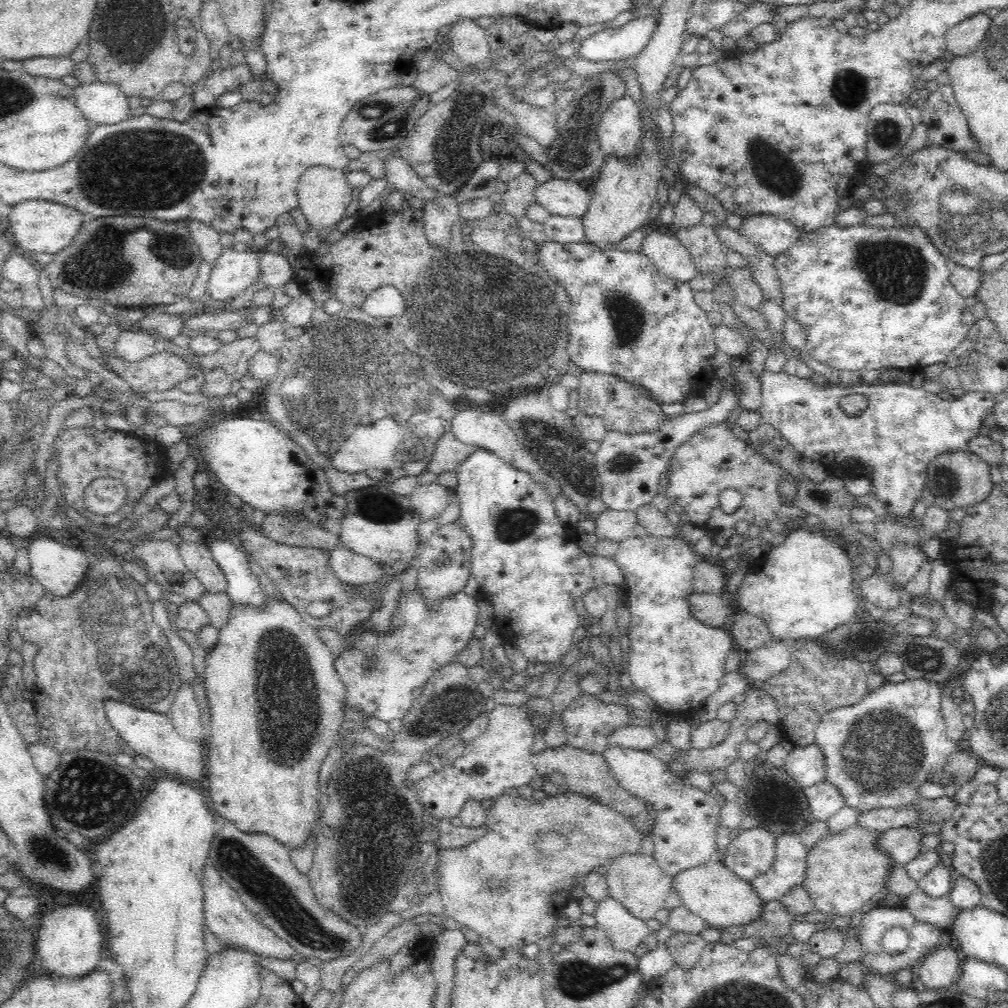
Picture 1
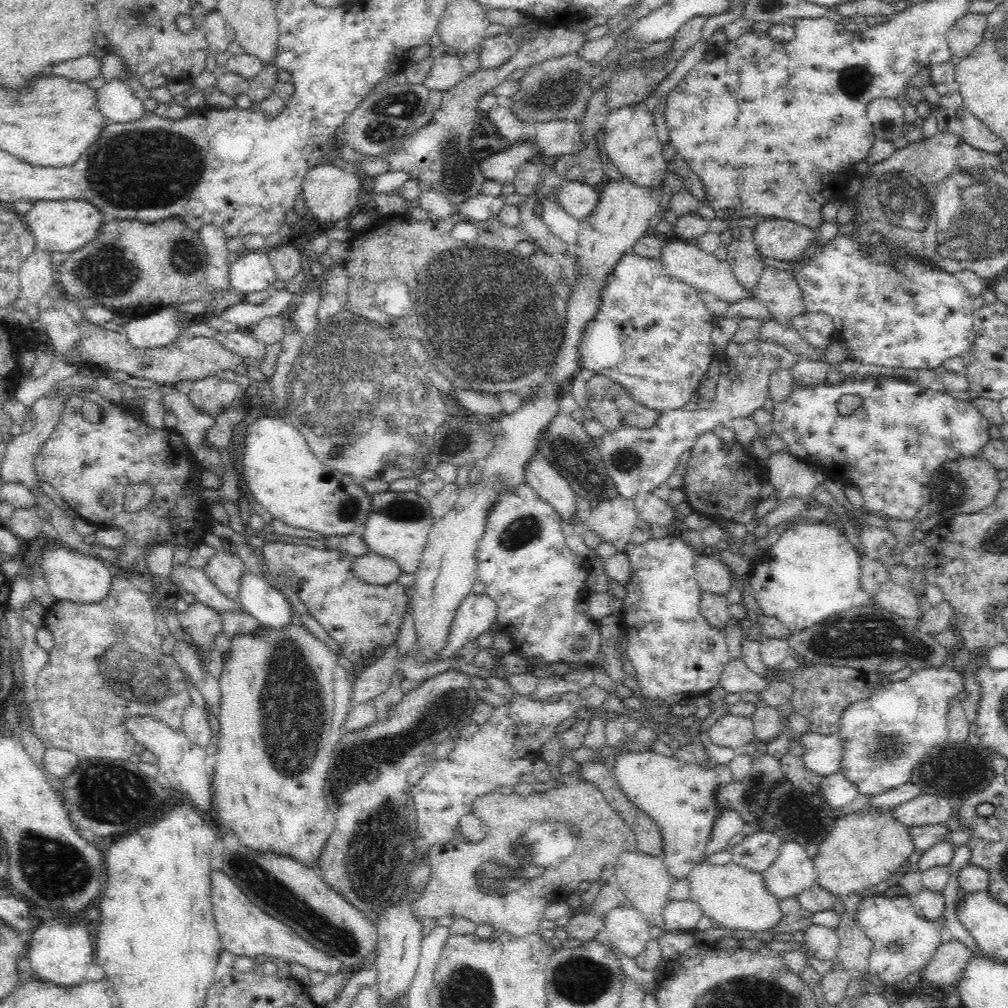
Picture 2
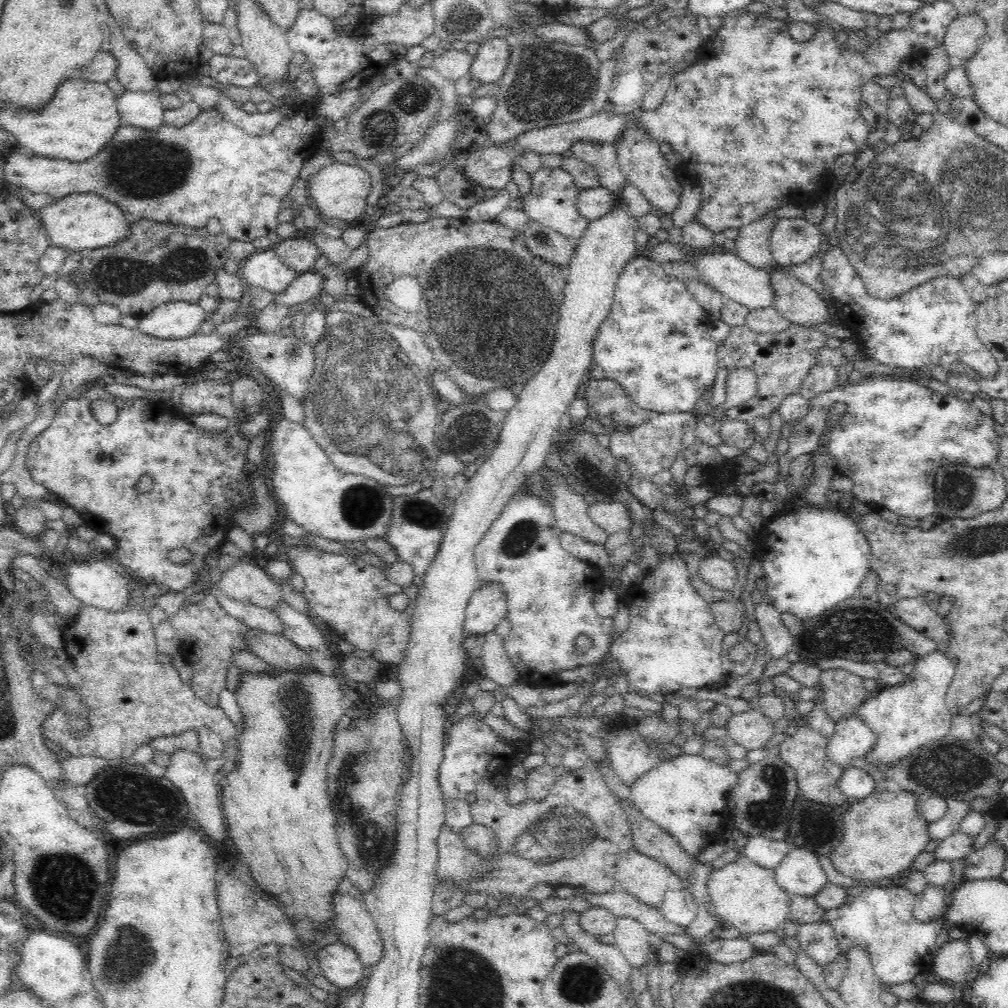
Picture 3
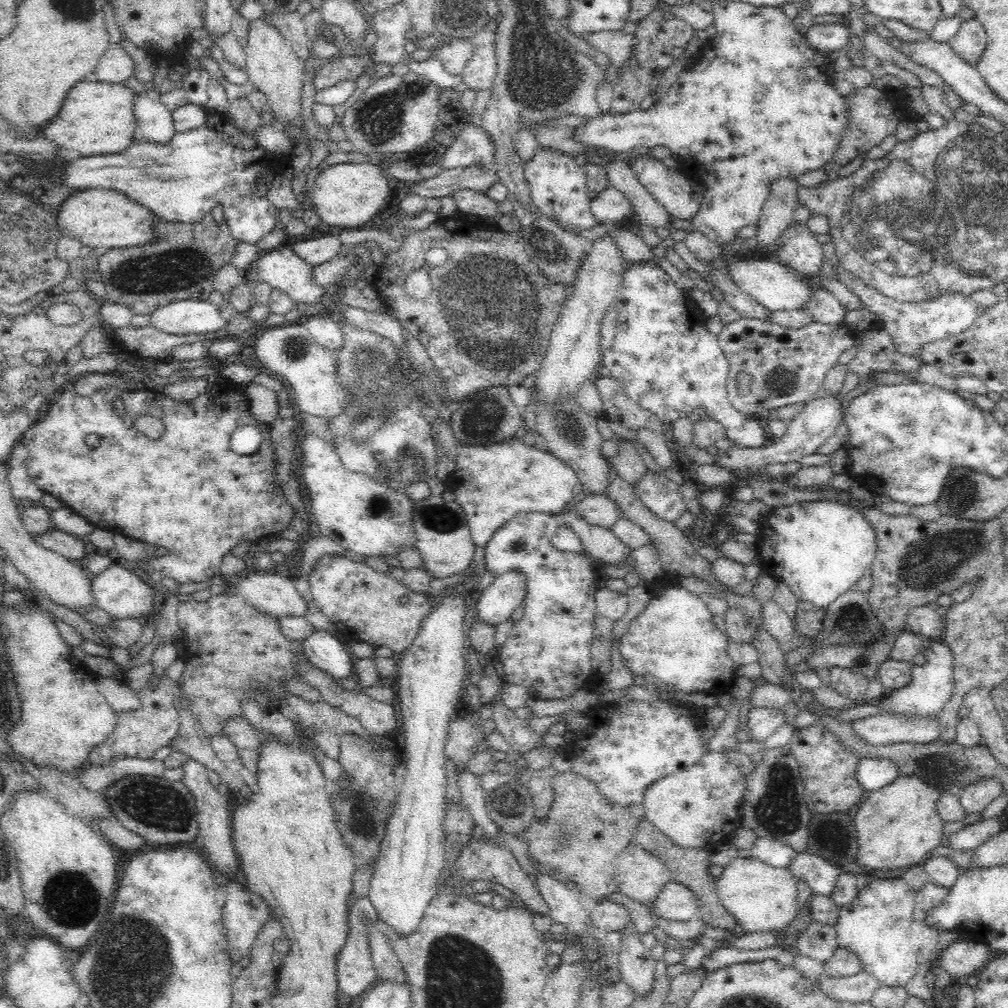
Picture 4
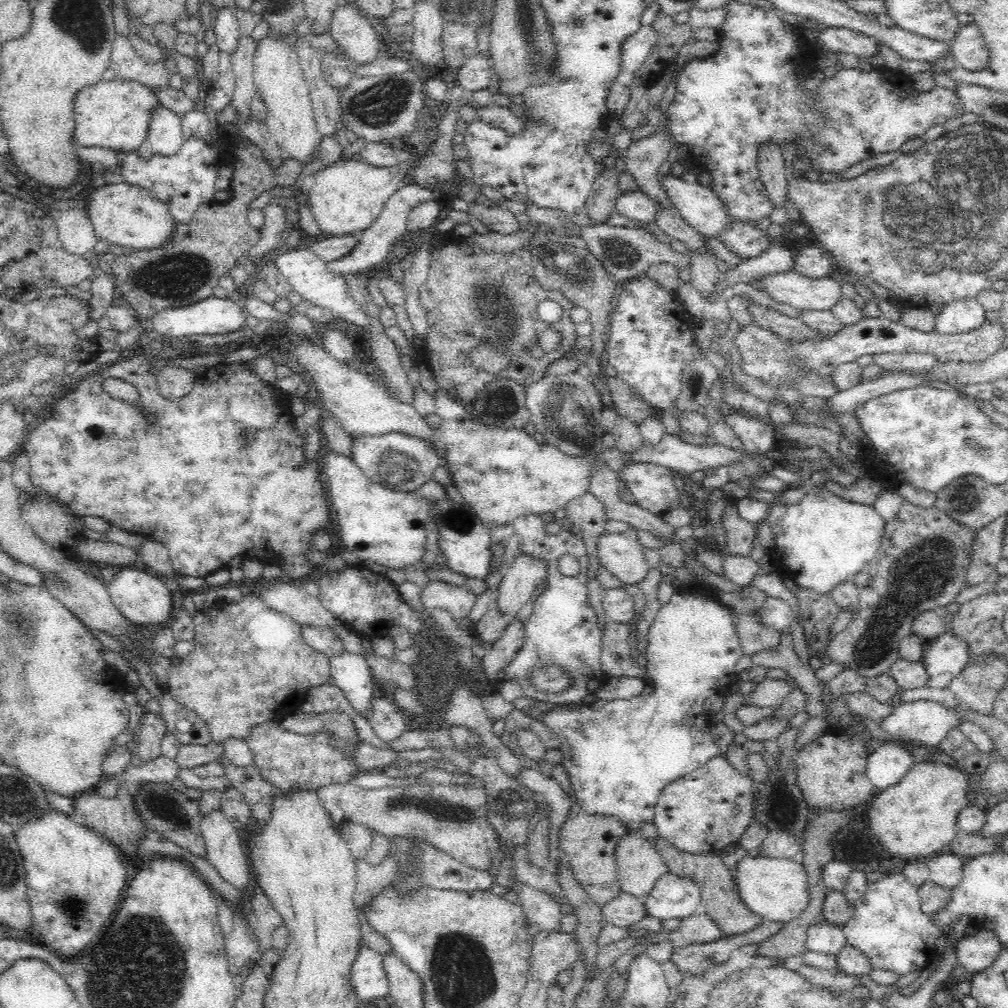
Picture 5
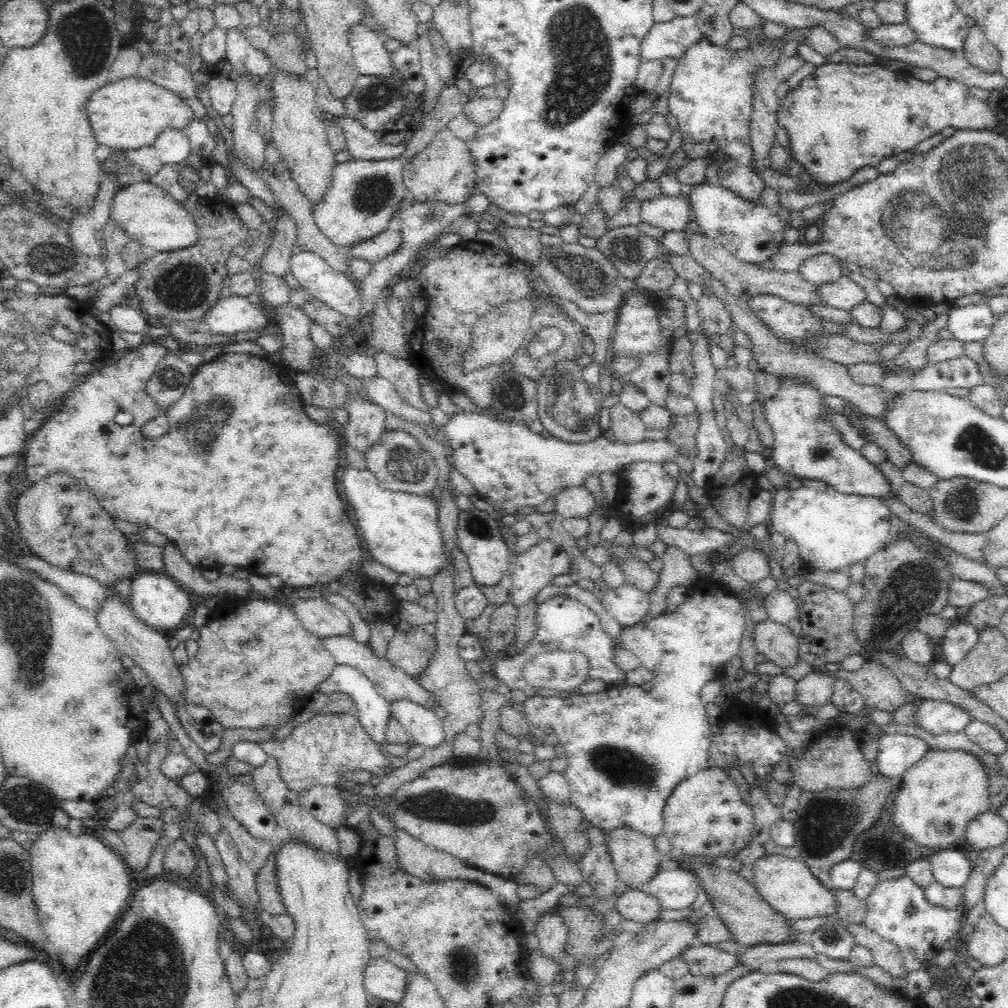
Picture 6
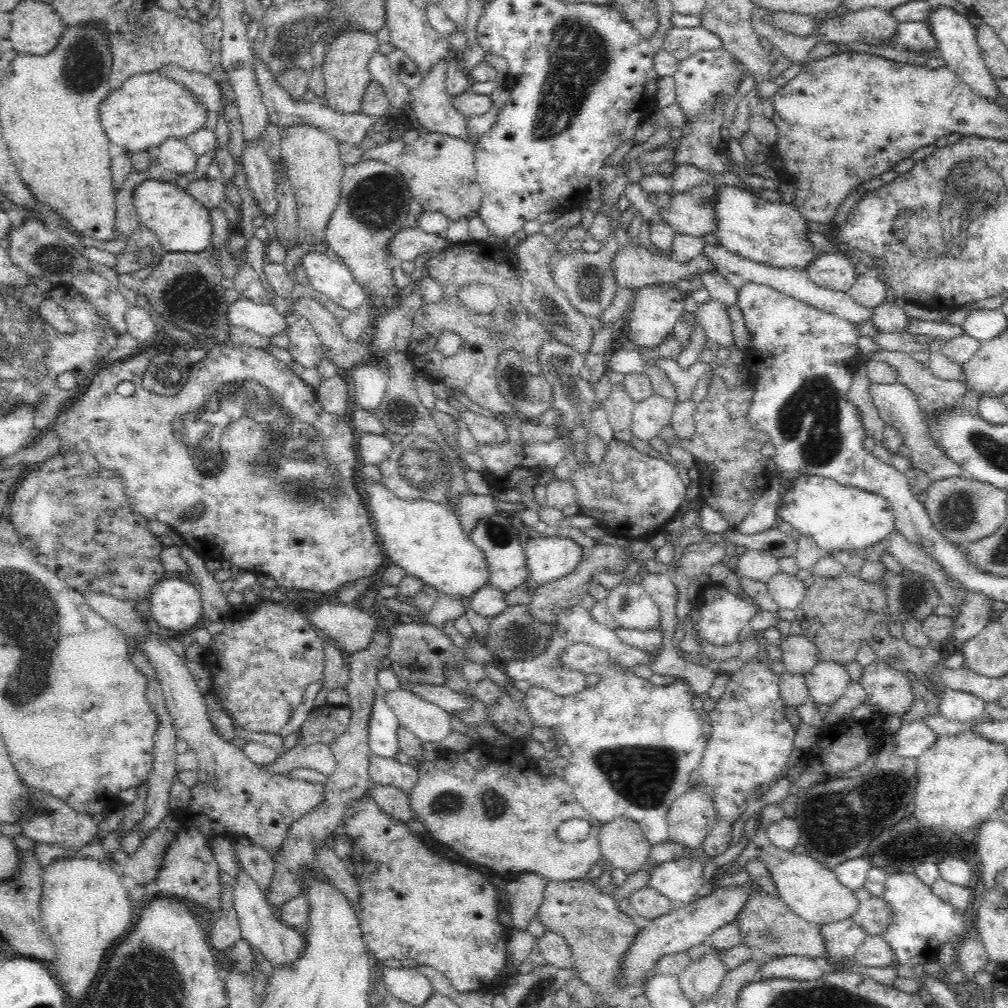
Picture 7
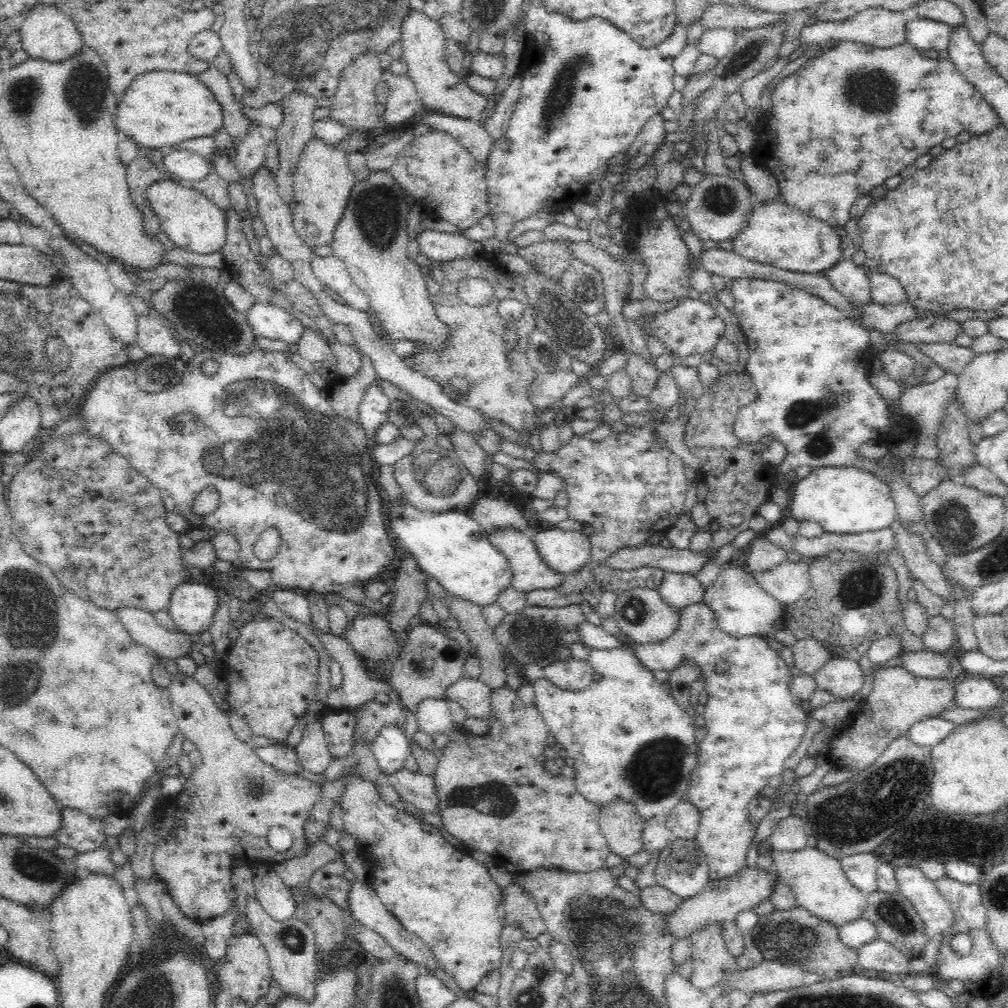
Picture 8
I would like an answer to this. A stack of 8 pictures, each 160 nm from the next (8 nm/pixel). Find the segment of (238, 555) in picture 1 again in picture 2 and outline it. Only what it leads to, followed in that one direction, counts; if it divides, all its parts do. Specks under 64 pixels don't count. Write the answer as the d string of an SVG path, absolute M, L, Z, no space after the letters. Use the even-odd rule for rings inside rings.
M248 569L243 570L235 600L264 627L282 629L291 624L291 605L286 595Z

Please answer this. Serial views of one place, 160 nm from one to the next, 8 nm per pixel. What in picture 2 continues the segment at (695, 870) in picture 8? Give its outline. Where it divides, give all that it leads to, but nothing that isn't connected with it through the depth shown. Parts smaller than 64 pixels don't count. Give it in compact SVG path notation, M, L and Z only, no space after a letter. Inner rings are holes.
M690 899L670 901L663 910L664 929L692 932L702 916L698 903Z

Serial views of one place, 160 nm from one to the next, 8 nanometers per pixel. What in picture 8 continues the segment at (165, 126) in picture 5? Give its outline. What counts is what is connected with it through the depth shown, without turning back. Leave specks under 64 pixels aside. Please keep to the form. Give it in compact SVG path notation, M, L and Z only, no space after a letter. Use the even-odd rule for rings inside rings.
M173 147L170 154L164 156L164 167L174 179L182 183L189 183L204 178L210 173L207 158L191 151L180 150Z

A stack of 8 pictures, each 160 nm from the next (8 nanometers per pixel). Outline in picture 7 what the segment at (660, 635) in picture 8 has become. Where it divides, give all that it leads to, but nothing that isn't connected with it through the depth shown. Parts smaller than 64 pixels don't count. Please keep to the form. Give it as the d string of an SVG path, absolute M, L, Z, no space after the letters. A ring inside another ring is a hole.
M625 576L618 586L609 590L605 602L619 627L648 631L659 624L658 606L638 580Z

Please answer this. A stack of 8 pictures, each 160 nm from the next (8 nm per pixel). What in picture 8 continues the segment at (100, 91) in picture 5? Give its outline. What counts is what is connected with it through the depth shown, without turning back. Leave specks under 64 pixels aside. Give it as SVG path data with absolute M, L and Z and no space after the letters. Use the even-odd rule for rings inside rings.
M150 71L136 76L118 102L113 124L118 134L134 139L139 148L159 149L196 136L213 136L223 127L220 104L194 75L174 71Z

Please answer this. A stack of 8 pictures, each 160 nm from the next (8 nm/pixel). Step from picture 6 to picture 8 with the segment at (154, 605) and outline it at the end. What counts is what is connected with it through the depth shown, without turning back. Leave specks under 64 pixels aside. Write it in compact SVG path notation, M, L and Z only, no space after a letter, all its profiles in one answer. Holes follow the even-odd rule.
M187 581L172 590L166 610L179 631L196 636L209 630L218 604L216 590Z

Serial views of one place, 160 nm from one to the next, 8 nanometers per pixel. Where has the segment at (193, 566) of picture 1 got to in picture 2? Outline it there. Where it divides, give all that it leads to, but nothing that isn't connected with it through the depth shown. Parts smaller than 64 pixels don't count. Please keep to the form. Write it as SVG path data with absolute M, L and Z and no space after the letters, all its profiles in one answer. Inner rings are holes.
M231 550L217 551L201 569L218 590L230 599L238 597L243 570L247 570L244 562Z

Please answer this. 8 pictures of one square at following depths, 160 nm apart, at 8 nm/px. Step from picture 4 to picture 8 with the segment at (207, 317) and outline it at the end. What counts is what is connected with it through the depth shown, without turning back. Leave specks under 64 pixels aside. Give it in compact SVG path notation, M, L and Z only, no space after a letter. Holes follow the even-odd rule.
M255 302L246 310L248 325L256 330L258 336L284 340L284 342L298 342L304 326L292 314L282 311L270 303Z

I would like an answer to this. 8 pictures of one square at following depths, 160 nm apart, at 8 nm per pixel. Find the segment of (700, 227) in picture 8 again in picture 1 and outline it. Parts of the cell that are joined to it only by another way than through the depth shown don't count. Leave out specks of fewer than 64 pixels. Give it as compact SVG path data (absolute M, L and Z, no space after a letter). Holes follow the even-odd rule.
M556 177L538 184L533 192L534 202L546 208L551 215L580 217L586 214L591 192L576 181Z

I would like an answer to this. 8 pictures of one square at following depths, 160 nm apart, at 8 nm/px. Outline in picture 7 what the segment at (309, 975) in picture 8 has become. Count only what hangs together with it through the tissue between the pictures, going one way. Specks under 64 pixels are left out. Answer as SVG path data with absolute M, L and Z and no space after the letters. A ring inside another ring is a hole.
M239 861L232 890L233 907L238 915L242 939L247 940L249 944L254 944L274 967L292 964L294 960L298 960L304 948L302 930L290 927L278 919L276 910L268 903L257 882L241 867Z

